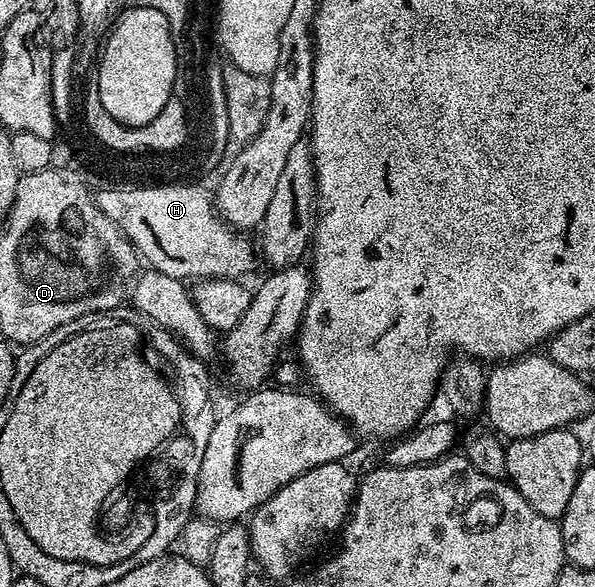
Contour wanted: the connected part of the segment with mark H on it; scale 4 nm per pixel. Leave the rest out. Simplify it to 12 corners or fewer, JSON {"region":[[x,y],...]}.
{"region":[[200,183],[108,192],[150,269],[245,278],[259,260]]}

